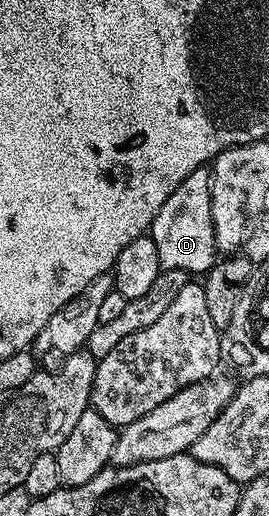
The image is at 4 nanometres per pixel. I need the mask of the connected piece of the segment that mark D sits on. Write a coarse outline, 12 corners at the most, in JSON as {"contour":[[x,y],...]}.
{"contour":[[211,170],[157,210],[160,269],[205,274],[217,249]]}

